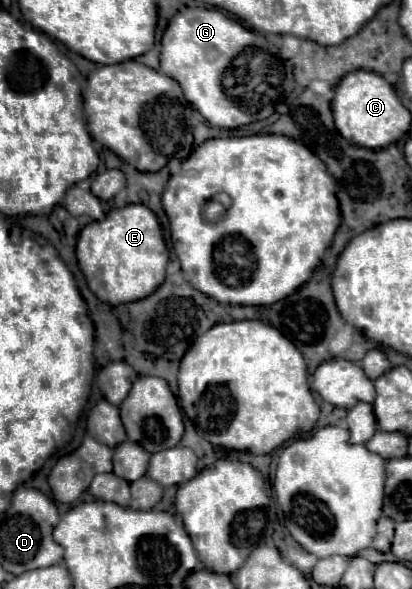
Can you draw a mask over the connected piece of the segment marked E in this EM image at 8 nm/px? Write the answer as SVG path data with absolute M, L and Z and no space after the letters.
M125 205L113 209L103 221L87 223L79 233L75 253L89 289L101 301L111 305L151 295L165 281L165 269L169 263L159 221L145 205Z

